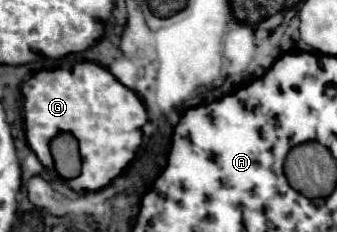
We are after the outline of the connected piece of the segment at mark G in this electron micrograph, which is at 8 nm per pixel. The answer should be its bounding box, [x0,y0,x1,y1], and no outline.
[21,62,147,190]

